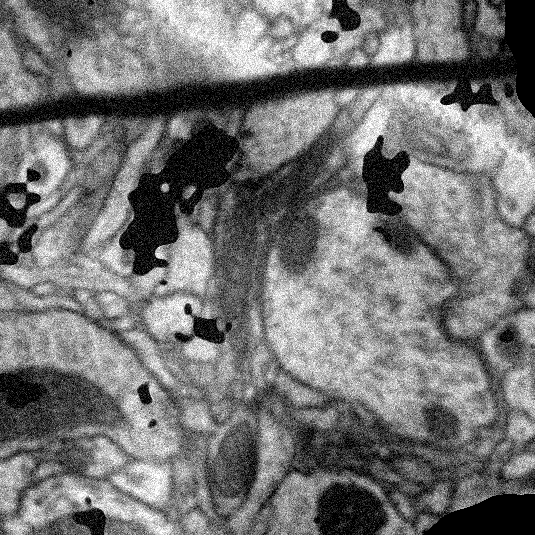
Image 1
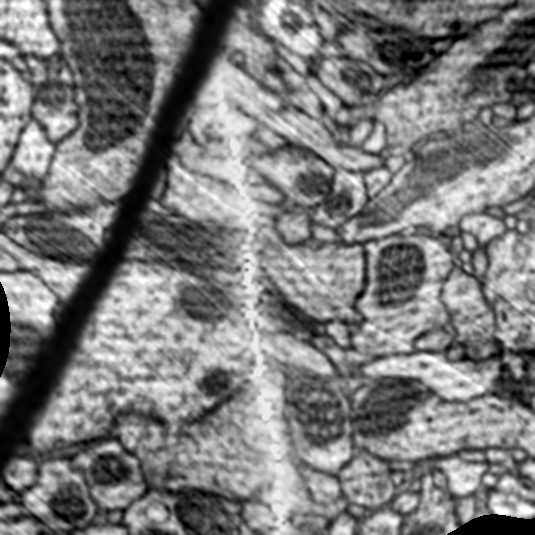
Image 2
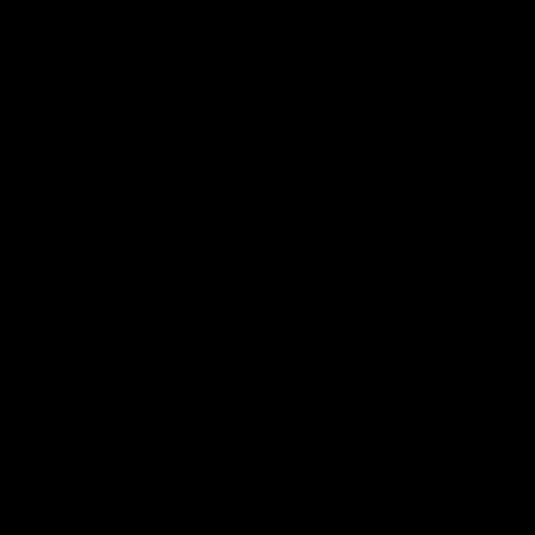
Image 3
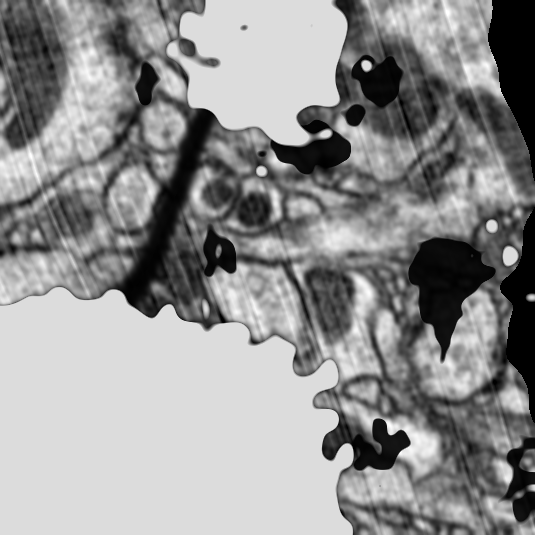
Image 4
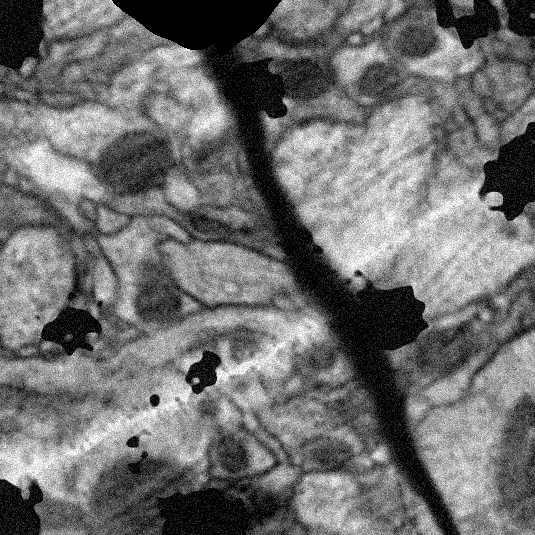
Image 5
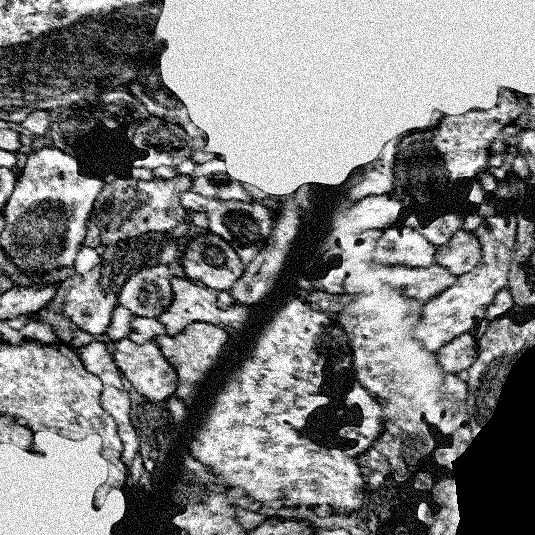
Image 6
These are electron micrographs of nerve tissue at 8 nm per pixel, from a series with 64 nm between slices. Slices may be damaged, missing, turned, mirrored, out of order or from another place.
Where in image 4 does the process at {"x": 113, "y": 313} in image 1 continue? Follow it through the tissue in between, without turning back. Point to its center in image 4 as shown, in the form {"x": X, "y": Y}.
{"x": 165, "y": 124}

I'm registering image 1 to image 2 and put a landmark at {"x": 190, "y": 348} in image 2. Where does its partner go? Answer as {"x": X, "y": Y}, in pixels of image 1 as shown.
{"x": 349, "y": 254}

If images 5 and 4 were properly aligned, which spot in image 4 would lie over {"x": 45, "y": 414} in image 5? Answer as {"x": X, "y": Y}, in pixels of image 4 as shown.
{"x": 452, "y": 216}

